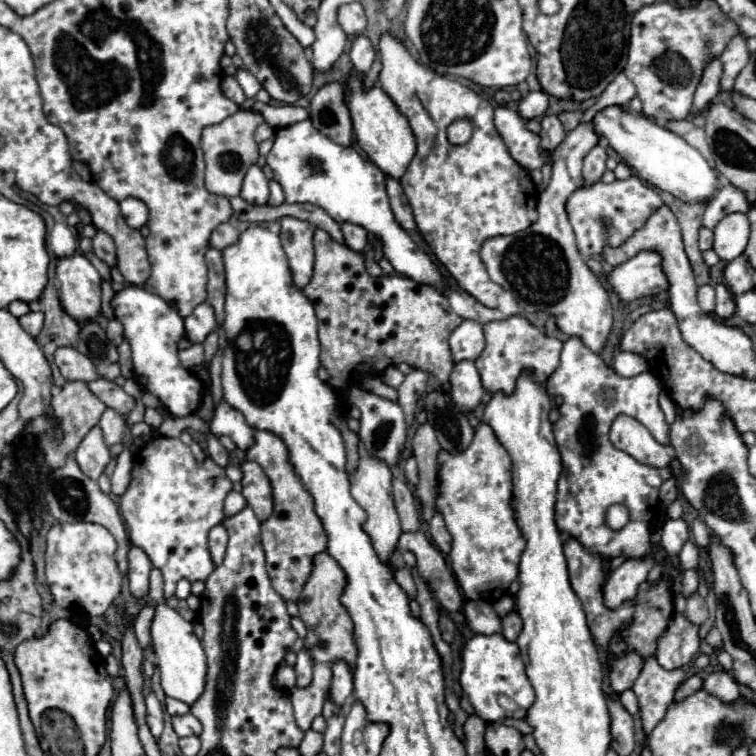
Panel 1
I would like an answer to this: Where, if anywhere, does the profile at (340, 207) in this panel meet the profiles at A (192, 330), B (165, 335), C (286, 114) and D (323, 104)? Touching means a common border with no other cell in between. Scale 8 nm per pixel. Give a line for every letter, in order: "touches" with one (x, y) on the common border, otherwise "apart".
A: apart
B: apart
C: touches (292, 124)
D: touches (327, 135)

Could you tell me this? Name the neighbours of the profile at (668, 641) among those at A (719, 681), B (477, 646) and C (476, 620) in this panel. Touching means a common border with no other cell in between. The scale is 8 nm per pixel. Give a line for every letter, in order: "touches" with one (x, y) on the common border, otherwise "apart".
A: apart
B: apart
C: apart

